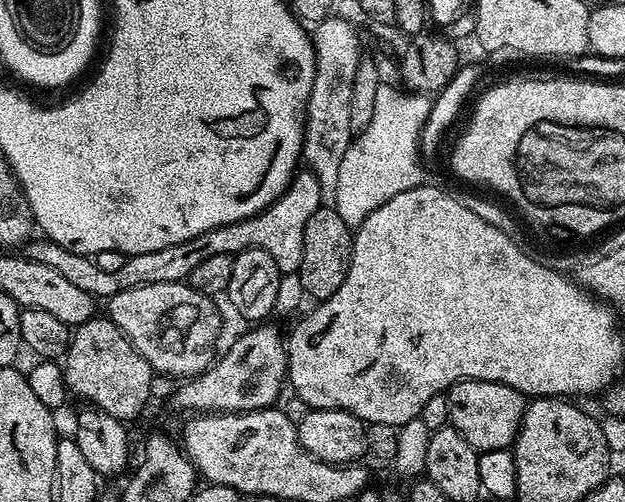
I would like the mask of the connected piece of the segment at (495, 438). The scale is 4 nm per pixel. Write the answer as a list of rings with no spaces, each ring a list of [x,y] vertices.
[[[463,380],[449,388],[446,395],[450,406],[448,424],[456,428],[477,453],[511,449],[515,444],[526,407],[526,397],[521,392],[498,382]]]

